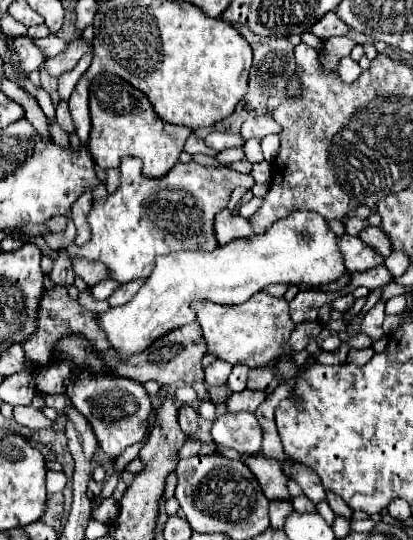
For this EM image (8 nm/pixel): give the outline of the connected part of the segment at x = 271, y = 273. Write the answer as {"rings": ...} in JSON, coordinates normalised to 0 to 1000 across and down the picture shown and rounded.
{"rings":[[[722,389],[722,393],[702,396],[697,404],[673,407],[644,433],[552,448],[552,452],[523,459],[518,467],[489,467],[489,463],[421,467],[421,470],[378,478],[378,493],[373,493],[368,507],[349,519],[334,544],[295,567],[276,567],[276,570],[262,570],[257,578],[240,580],[232,596],[257,615],[266,644],[276,652],[286,652],[286,659],[295,667],[305,667],[344,648],[358,648],[383,626],[392,626],[412,611],[436,607],[455,596],[470,596],[475,578],[460,567],[470,556],[513,556],[528,563],[586,563],[610,544],[644,533],[649,526],[688,522],[688,526],[746,526],[746,530],[765,533],[775,526],[818,519],[838,504],[843,500],[833,493],[833,478],[818,459],[818,437],[799,426],[794,407],[751,389]]]}

